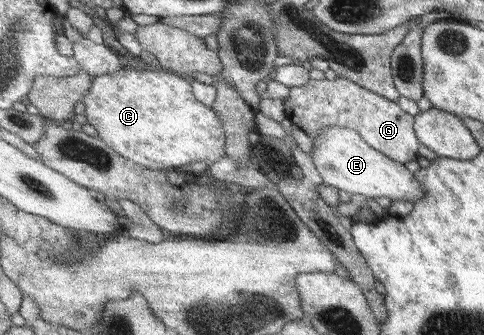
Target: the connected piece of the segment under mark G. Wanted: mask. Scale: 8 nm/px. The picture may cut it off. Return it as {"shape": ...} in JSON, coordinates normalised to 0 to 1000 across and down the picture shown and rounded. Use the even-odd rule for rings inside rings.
{"shape":[[[723,236],[640,239],[630,257],[599,266],[589,310],[593,358],[643,412],[657,412],[678,376],[711,376],[738,388],[756,427],[818,484],[870,481],[864,466],[870,418],[857,388],[857,346],[835,334],[812,299],[775,281]]]}

